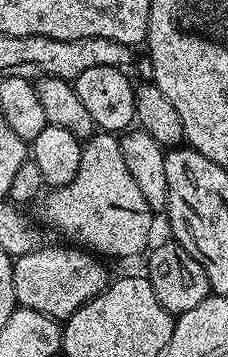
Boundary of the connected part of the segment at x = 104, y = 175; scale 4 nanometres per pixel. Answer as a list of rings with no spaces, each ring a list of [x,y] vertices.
[[[95,133],[94,137],[83,145],[76,176],[72,176],[68,184],[51,189],[49,193],[41,199],[42,214],[52,229],[59,230],[64,237],[74,241],[71,243],[100,256],[108,254],[112,258],[134,258],[142,249],[145,251],[151,245],[150,229],[154,226],[155,211],[150,209],[148,200],[144,200],[136,180],[132,180],[132,172],[128,172],[124,164],[121,141],[113,133]]]

